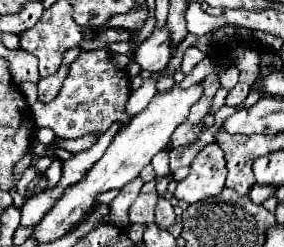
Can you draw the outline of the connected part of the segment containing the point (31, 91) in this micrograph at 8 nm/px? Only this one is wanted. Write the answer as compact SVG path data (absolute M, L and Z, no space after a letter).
M23 82L19 85L19 89L23 93L29 106L33 105L38 100L38 90L35 83Z

